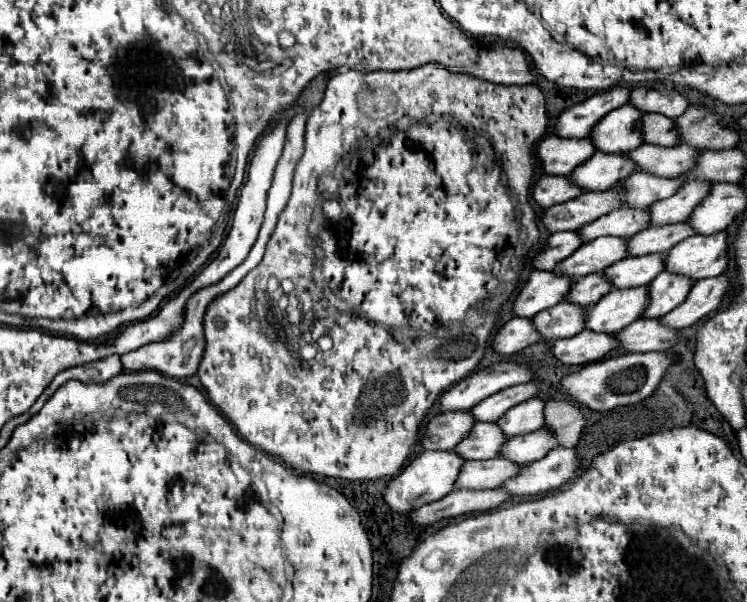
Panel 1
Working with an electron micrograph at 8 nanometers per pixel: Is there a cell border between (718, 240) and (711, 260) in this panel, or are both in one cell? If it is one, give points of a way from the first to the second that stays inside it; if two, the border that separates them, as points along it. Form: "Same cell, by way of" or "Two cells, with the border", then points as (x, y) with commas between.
Same cell, by way of (712, 250)

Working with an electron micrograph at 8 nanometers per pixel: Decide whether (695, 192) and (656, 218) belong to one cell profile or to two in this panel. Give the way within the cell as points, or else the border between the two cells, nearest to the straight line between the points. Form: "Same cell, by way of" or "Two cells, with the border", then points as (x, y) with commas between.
Same cell, by way of (683, 205), (661, 217)

